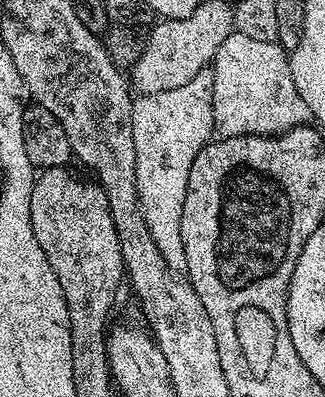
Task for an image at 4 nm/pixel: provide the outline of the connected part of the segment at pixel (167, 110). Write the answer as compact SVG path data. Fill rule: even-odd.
M213 69L199 70L191 82L159 94L141 94L134 99L131 126L135 138L135 182L137 202L159 254L174 272L185 272L183 254L183 198L187 198L187 178L191 162L214 135Z

